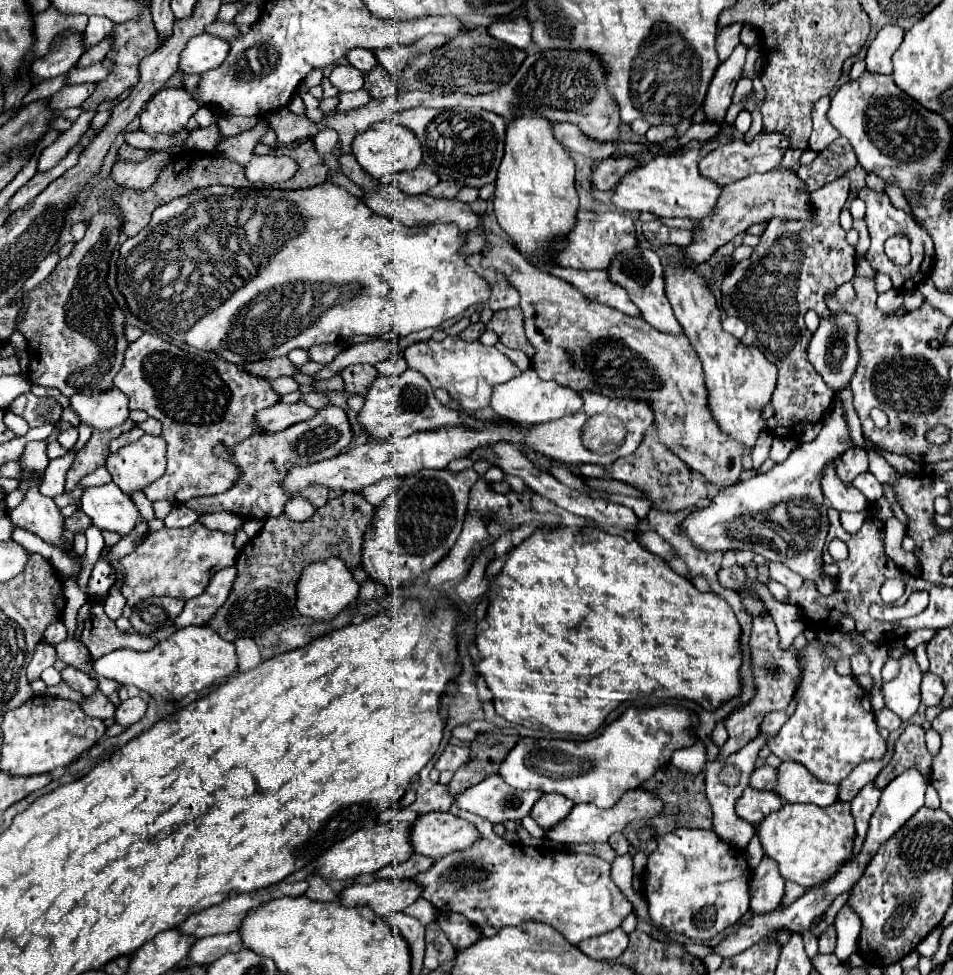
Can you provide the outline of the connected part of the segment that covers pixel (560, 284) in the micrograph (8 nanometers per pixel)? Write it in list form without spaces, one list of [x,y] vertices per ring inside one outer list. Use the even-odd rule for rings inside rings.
[[[484,232],[486,246],[482,250],[482,268],[492,268],[504,274],[508,284],[520,292],[520,308],[524,314],[524,330],[528,342],[534,346],[536,354],[530,360],[532,370],[540,374],[544,380],[560,382],[560,386],[568,386],[572,390],[594,390],[614,398],[634,398],[648,400],[654,408],[658,436],[664,446],[668,446],[680,460],[688,464],[688,468],[704,474],[704,480],[716,484],[720,490],[738,482],[742,472],[742,448],[738,442],[720,432],[712,414],[706,406],[706,386],[704,372],[698,360],[698,354],[692,350],[686,336],[672,336],[652,328],[642,318],[632,318],[620,314],[610,306],[602,306],[584,298],[580,290],[572,284],[552,276],[544,266],[532,266],[526,258],[506,240],[496,234]]]

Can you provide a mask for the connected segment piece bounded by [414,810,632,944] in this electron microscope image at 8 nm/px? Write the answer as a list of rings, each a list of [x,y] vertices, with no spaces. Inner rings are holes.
[[[454,810],[454,814],[472,822],[480,832],[480,838],[472,844],[470,850],[452,852],[434,860],[432,868],[428,868],[424,874],[416,874],[414,878],[414,882],[422,888],[422,898],[432,902],[432,906],[440,912],[458,912],[466,916],[480,928],[484,936],[494,936],[502,926],[508,924],[516,926],[530,920],[546,922],[556,928],[570,944],[578,944],[586,938],[600,936],[618,928],[620,922],[632,912],[632,904],[610,878],[610,864],[606,864],[602,858],[508,844],[492,832],[492,824],[488,820],[464,810]]]

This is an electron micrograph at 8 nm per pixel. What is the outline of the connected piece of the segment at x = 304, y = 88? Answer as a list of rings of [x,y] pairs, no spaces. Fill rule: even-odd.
[[[312,70],[312,74],[308,74],[308,77],[298,87],[297,94],[302,95],[308,92],[314,84],[320,84],[320,82],[322,82],[322,70]]]

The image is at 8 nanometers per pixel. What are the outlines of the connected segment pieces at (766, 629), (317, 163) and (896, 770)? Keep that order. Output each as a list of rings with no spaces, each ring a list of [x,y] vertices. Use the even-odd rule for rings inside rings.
[[[768,614],[754,618],[754,622],[752,622],[750,648],[752,648],[752,672],[756,674],[756,696],[752,698],[752,702],[748,706],[744,706],[742,710],[734,712],[724,722],[726,724],[726,730],[728,730],[728,740],[720,748],[718,760],[728,758],[728,754],[738,752],[750,740],[754,740],[758,736],[758,728],[760,728],[760,722],[764,720],[764,716],[770,710],[784,710],[790,704],[790,700],[794,696],[794,688],[796,688],[796,684],[800,680],[798,652],[796,650],[780,650],[778,648],[778,630],[776,630],[774,620]]]
[[[312,140],[298,142],[294,148],[268,148],[266,144],[260,142],[256,144],[254,152],[272,154],[272,156],[290,156],[292,160],[296,160],[298,164],[296,174],[290,180],[278,184],[280,190],[306,190],[306,188],[324,184],[328,178],[328,166],[318,156]]]
[[[906,726],[906,730],[898,736],[894,748],[892,748],[892,762],[880,770],[874,784],[882,790],[888,786],[890,780],[894,780],[898,774],[902,774],[906,768],[916,768],[929,781],[932,765],[932,756],[924,746],[924,730],[922,726]]]

